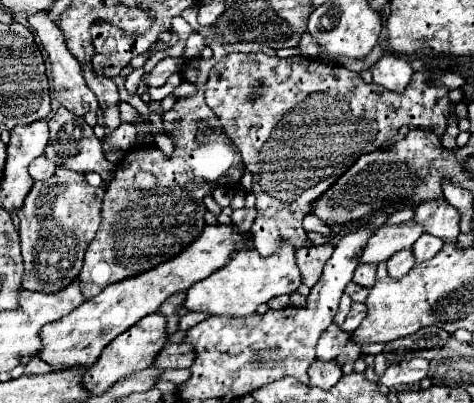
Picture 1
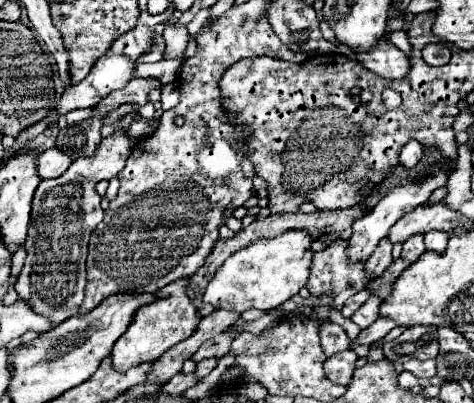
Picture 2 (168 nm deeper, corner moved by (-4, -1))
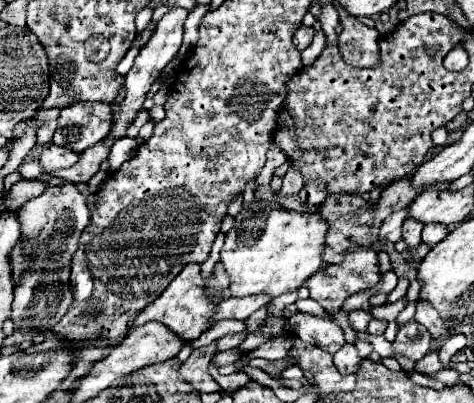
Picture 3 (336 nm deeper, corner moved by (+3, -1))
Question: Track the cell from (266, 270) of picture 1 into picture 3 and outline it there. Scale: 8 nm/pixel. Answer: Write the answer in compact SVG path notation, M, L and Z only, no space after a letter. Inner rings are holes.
M252 200L236 214L234 228L226 234L220 250L220 262L230 276L230 290L234 298L268 294L272 298L300 288L322 260L324 238L328 222L316 214L300 214L280 208L276 202Z

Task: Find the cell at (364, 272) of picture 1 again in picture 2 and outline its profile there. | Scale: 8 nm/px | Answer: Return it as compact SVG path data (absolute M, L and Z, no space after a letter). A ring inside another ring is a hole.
M383 238L379 242L379 246L375 248L375 252L371 254L371 258L365 262L365 270L371 272L373 276L381 276L385 272L385 268L393 262L391 258L391 244L387 244L387 238Z

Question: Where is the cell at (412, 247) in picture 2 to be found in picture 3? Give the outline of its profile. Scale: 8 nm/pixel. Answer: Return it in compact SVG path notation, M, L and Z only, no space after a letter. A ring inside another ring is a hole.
M406 218L404 226L402 226L402 238L408 242L410 248L412 248L412 246L418 246L418 244L422 242L422 238L420 238L422 228L424 228L422 222L418 222L418 220L414 220L414 218Z

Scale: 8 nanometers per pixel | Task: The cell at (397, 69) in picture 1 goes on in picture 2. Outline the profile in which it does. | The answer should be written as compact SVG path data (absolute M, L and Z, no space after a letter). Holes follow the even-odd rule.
M383 42L379 48L373 48L367 56L357 54L357 58L367 70L387 80L403 80L411 70L409 58L399 48L387 42Z

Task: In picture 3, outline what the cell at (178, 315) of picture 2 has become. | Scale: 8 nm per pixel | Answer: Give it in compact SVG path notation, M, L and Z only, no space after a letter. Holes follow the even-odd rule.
M186 264L180 276L172 280L172 284L160 294L160 298L156 298L148 308L144 308L144 312L140 312L140 316L136 316L132 326L142 326L146 322L156 320L156 322L166 324L180 338L196 340L202 332L206 332L212 326L210 322L214 314L216 314L216 302L212 302L206 294L204 278L200 276L200 264Z

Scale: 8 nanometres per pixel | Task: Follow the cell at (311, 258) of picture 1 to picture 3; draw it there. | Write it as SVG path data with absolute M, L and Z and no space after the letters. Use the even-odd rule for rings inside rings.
M358 250L358 252L346 252L346 260L342 264L332 264L332 266L326 268L326 272L318 272L312 278L308 278L306 286L310 286L308 288L310 298L316 300L324 310L338 312L346 298L376 286L378 280L380 280L378 254L374 250Z

